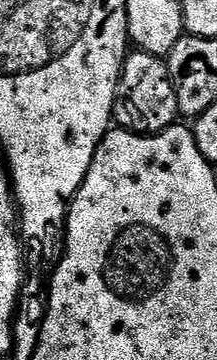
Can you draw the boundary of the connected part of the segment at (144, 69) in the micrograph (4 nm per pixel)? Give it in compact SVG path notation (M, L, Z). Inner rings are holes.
M141 49L128 53L119 76L119 89L115 92L114 125L132 134L159 134L176 125L179 117L177 96L166 61L158 54L146 54Z

